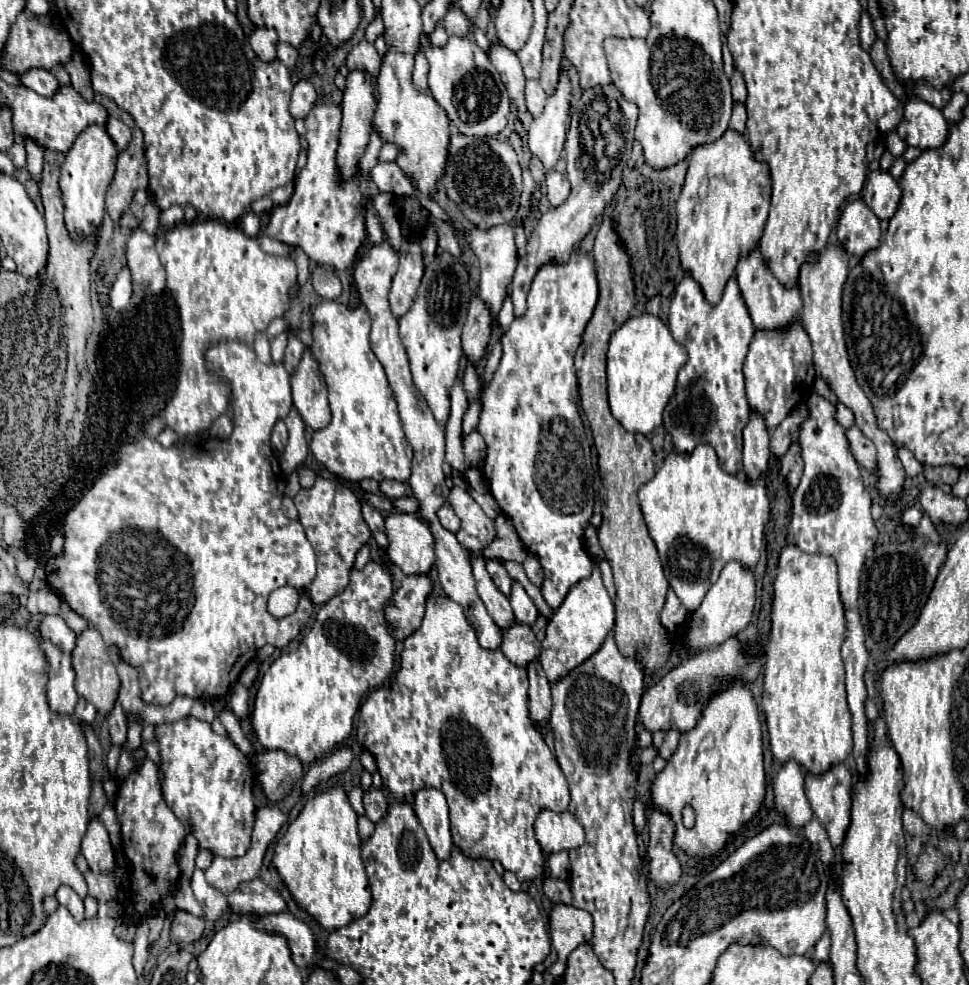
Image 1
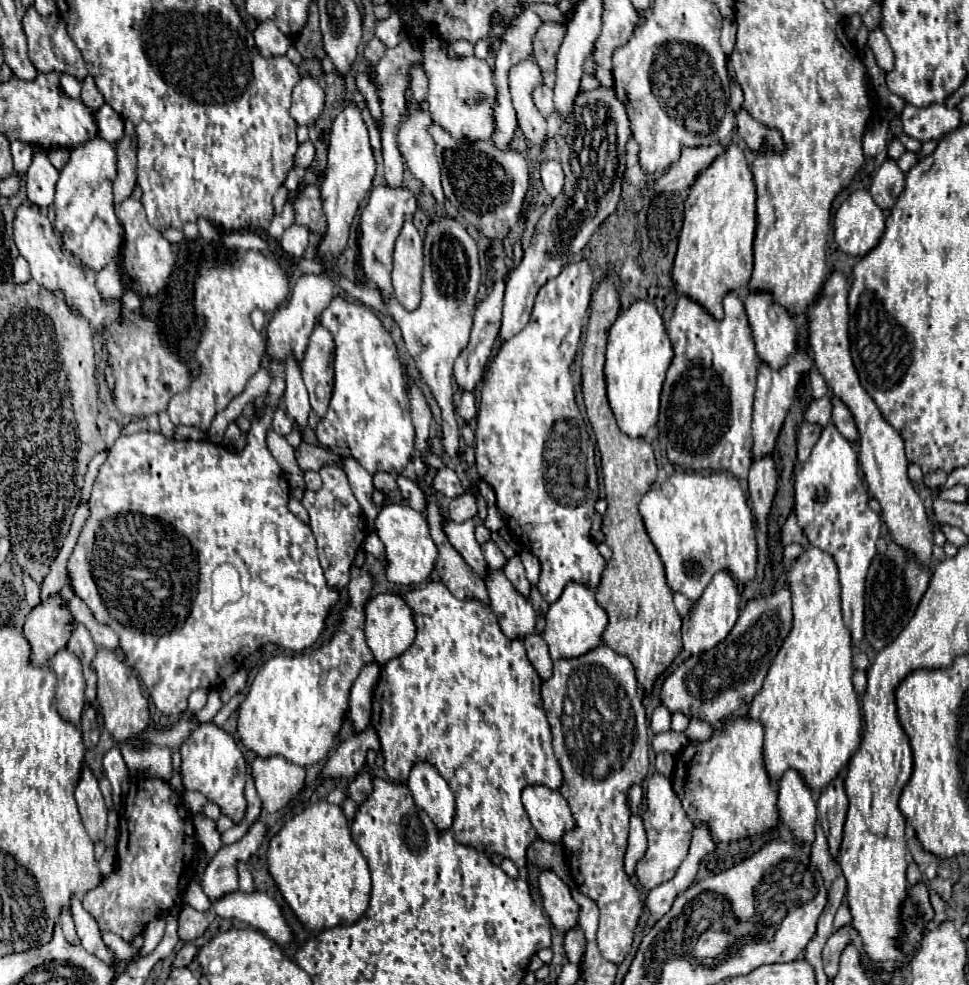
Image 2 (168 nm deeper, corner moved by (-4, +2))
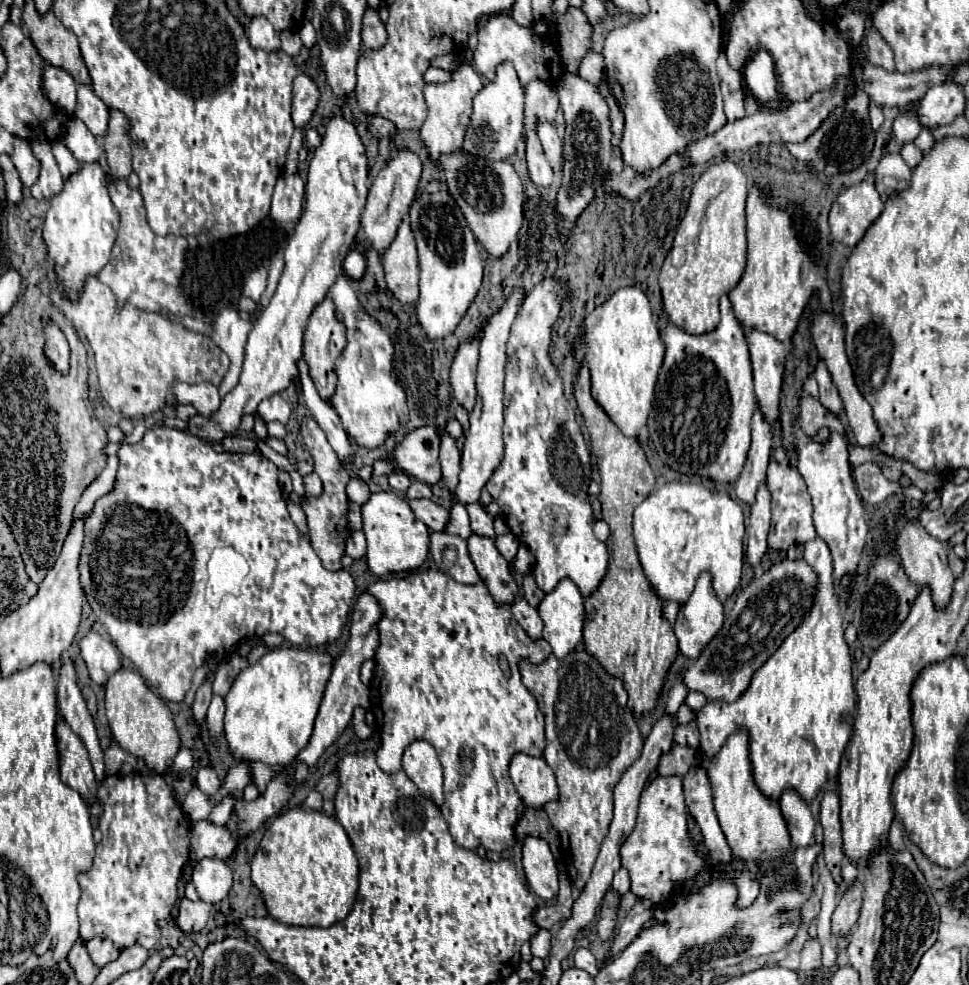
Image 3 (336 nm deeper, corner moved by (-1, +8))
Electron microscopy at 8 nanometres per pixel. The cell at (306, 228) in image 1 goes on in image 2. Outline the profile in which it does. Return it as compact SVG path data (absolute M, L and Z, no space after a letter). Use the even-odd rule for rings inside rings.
M308 184L304 190L294 198L294 216L296 224L306 226L312 234L326 234L326 214L322 210L320 186Z

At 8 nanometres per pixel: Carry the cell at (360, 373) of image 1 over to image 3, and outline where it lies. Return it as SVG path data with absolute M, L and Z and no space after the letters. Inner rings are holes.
M345 274L337 276L335 284L329 290L329 296L335 302L337 316L347 326L349 340L347 348L337 360L339 384L337 392L331 398L331 404L337 410L341 424L349 436L365 448L375 448L385 442L389 430L399 430L401 424L409 420L405 390L401 388L393 370L393 342L385 330L369 314L363 312Z

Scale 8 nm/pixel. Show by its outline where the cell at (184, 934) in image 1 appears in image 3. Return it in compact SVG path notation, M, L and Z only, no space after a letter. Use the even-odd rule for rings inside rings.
M183 898L179 904L179 916L177 916L177 924L183 932L201 932L207 924L207 918L211 914L211 904L197 900L191 902L189 898Z

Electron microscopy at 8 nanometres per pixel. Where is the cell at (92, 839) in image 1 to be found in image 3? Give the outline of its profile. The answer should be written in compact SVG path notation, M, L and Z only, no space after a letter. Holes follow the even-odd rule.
M63 718L57 720L55 734L57 734L57 748L59 748L61 780L73 790L77 790L87 802L95 800L97 780L81 738L73 734L73 730Z

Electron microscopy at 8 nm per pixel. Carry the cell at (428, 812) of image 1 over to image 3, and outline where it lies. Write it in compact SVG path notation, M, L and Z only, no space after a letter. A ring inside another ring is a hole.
M415 740L405 748L403 770L409 780L437 806L443 804L443 772L435 748L427 740Z

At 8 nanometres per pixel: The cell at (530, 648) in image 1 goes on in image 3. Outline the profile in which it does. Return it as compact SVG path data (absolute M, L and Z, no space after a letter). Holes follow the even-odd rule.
M473 532L467 538L467 548L481 580L485 582L493 598L497 598L497 602L511 604L517 596L517 584L511 578L509 562L495 548L495 540Z

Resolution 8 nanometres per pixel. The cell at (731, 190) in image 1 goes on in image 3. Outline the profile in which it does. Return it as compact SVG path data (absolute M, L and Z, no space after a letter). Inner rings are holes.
M731 160L711 164L693 186L685 218L659 272L663 310L677 328L689 334L707 334L717 328L719 298L743 276L747 256L745 200L747 178Z

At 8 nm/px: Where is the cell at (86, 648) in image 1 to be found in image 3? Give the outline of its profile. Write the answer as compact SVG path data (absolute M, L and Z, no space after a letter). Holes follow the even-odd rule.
M123 668L117 674L113 674L113 678L109 678L105 686L105 708L109 728L119 746L129 750L137 758L145 760L145 764L153 772L167 774L171 770L173 758L181 748L181 738L167 702L147 686L141 674L129 668Z

